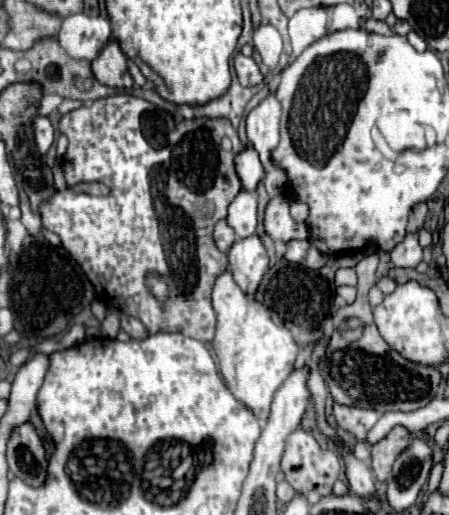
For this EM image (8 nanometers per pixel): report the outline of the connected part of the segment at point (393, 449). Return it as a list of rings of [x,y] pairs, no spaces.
[[[394,426],[378,444],[372,446],[372,470],[376,472],[376,478],[388,478],[390,468],[398,454],[408,446],[410,434],[402,426]]]

